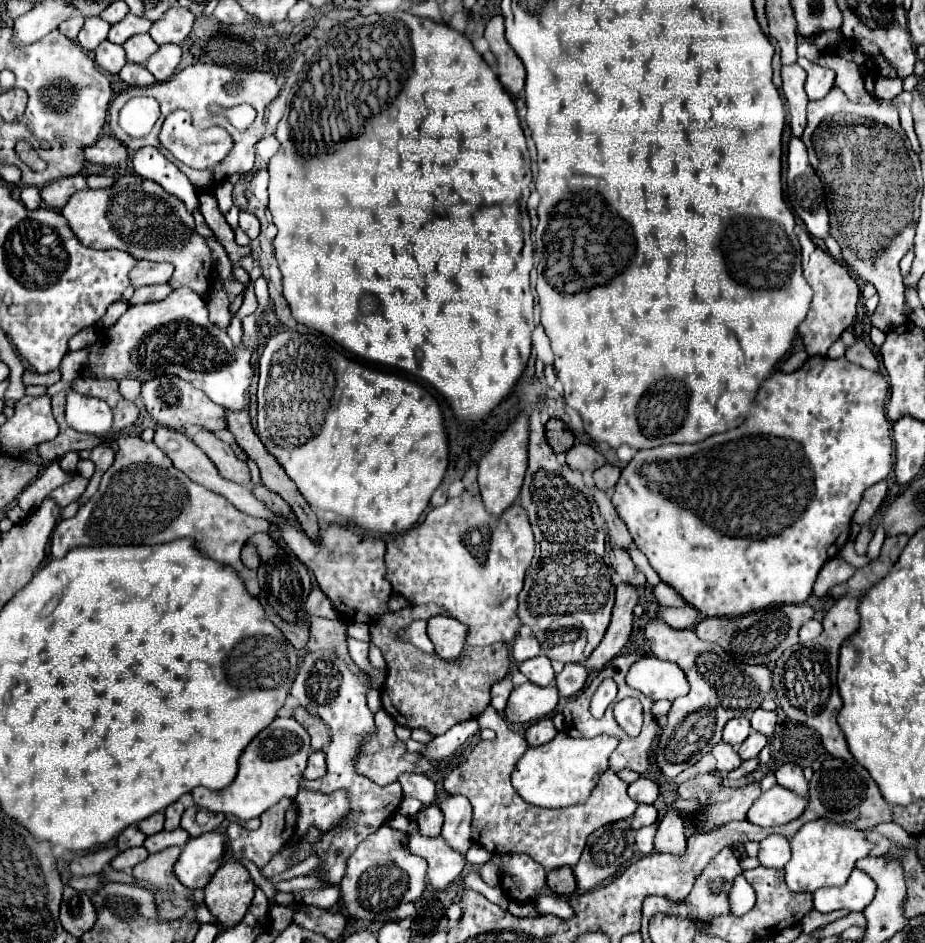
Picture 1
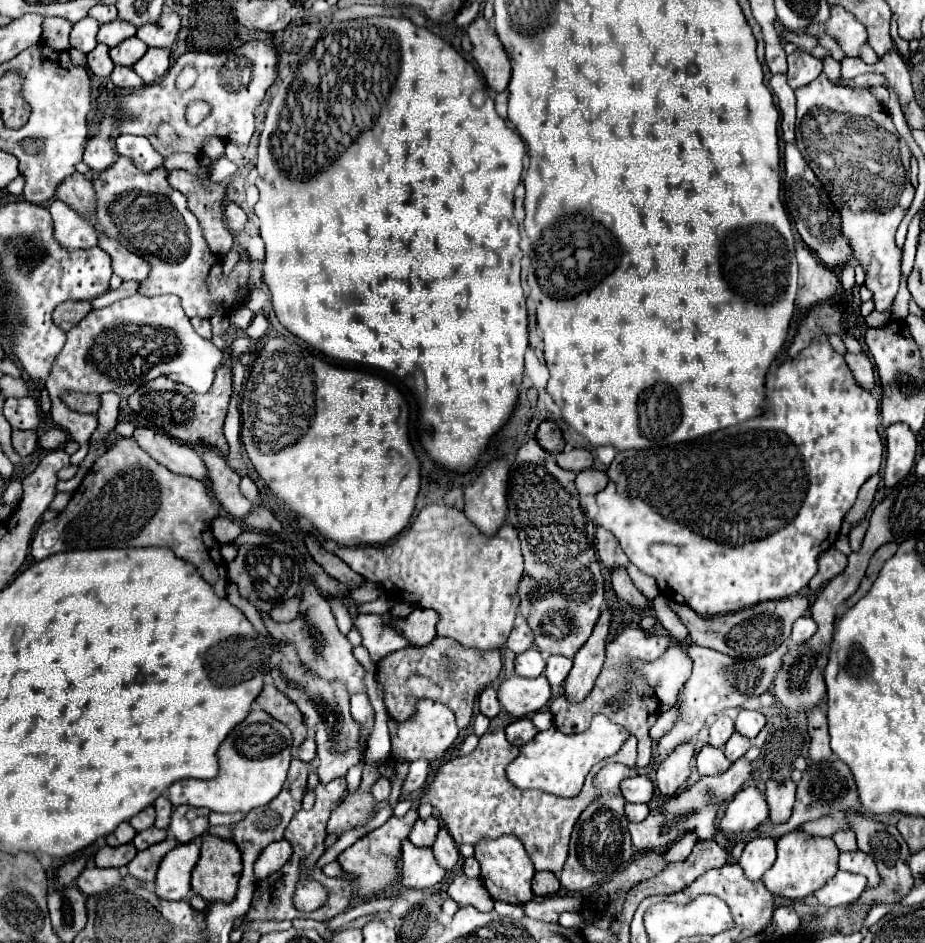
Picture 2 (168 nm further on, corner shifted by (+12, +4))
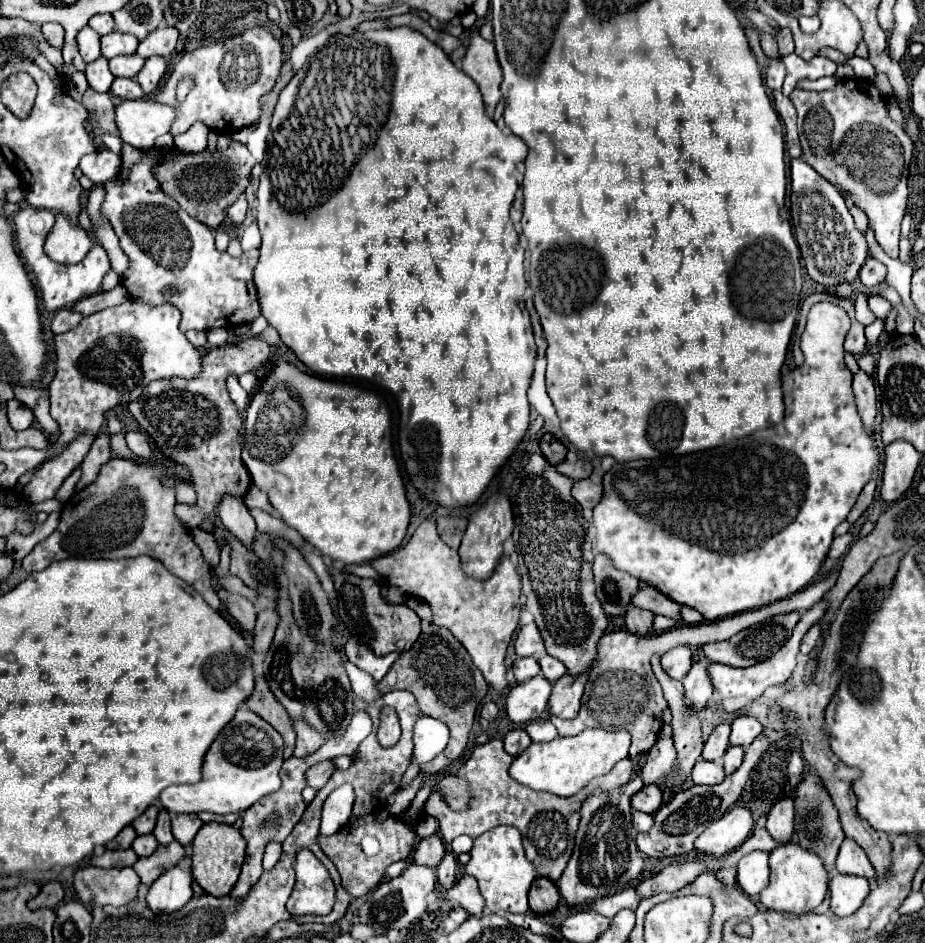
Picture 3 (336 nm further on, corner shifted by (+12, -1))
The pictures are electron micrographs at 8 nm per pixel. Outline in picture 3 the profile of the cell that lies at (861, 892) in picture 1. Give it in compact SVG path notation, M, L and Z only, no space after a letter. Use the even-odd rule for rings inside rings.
M835 874L829 882L831 912L837 916L853 914L869 894L869 882L861 876Z

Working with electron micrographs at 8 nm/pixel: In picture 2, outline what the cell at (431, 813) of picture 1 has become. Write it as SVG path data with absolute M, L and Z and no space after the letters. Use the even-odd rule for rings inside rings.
M429 817L429 819L417 819L411 835L409 835L409 841L415 845L415 847L433 847L435 843L435 837L441 829L441 823L437 817Z

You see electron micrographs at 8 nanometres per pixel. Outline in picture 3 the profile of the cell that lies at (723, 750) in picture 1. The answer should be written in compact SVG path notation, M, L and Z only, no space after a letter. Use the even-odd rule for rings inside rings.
M697 760L693 768L693 784L719 784L725 778L721 762L707 762L707 760Z

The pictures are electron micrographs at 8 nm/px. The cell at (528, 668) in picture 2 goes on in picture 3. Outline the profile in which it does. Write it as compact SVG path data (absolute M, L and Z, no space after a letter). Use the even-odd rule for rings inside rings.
M517 658L513 664L513 674L517 682L525 682L541 672L539 662L535 658Z

